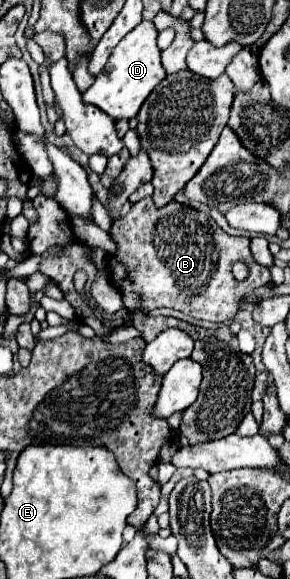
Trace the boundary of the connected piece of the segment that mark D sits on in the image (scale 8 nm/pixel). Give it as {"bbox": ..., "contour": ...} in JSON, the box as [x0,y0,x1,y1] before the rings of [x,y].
{"bbox":[83,21,167,121],"contour":[[[141,21],[131,33],[127,33],[113,49],[105,69],[97,75],[95,83],[83,93],[83,101],[97,105],[115,121],[137,117],[143,101],[167,77],[161,63],[161,49],[157,47],[157,35],[159,31],[153,21]]]}

